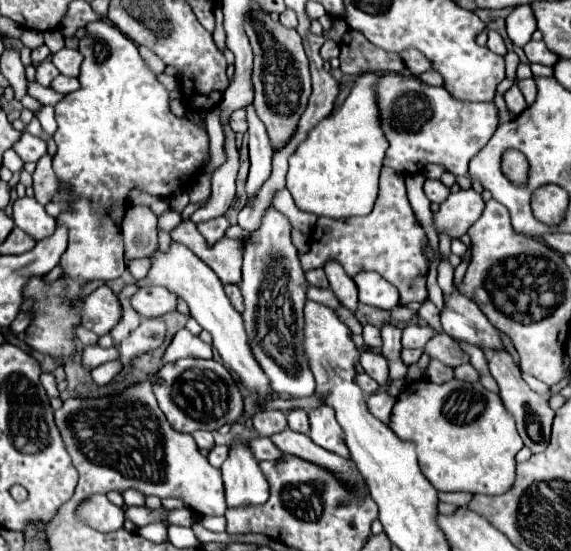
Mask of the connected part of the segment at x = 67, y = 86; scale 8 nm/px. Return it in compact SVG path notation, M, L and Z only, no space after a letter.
M60 74L60 76L56 76L56 78L52 80L50 88L54 88L54 90L60 92L60 94L70 94L70 92L74 92L74 90L80 88L80 82L78 82L78 78L66 78L66 76Z

